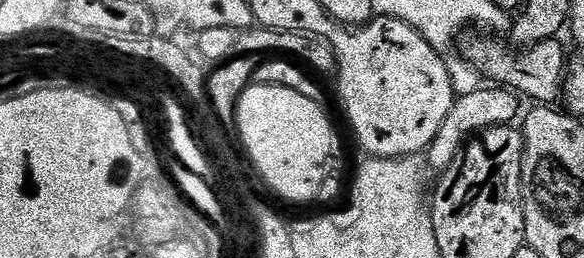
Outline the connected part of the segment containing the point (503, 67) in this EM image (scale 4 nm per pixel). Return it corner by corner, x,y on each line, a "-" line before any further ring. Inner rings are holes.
469,27
460,34
460,56
470,61
473,65
483,67
484,76
490,77
490,82
504,83
510,90
516,91
522,98
530,97
533,103
553,103
562,96
567,64
565,65
565,49
560,45
560,40
544,41
538,45
528,46
520,57
517,53
508,53
496,36
487,35
476,28
-
479,32
479,33
476,33
-
485,65
485,67
484,67
-
501,81
506,81
501,82

